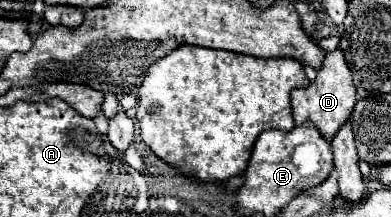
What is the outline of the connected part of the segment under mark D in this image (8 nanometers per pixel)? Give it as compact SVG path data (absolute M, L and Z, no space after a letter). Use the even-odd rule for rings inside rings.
M337 48L335 52L329 52L321 70L317 72L317 80L309 84L307 88L299 88L291 92L291 106L293 106L293 118L295 124L303 124L305 120L311 120L323 138L333 140L337 128L351 116L355 106L355 86L351 82L351 70L343 58L343 52Z

